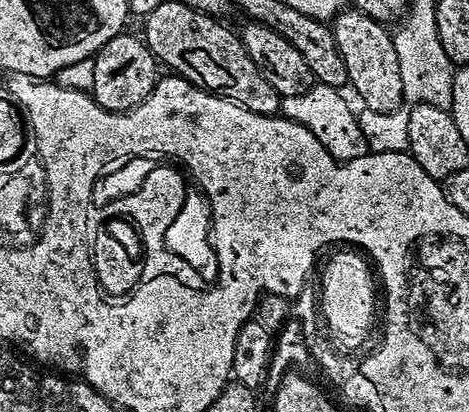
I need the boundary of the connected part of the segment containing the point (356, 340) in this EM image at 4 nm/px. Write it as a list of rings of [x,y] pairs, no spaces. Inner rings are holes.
[[[339,249],[327,261],[319,284],[320,316],[325,325],[333,325],[335,332],[343,339],[345,345],[362,348],[371,333],[375,319],[375,273],[366,256],[353,249]]]

